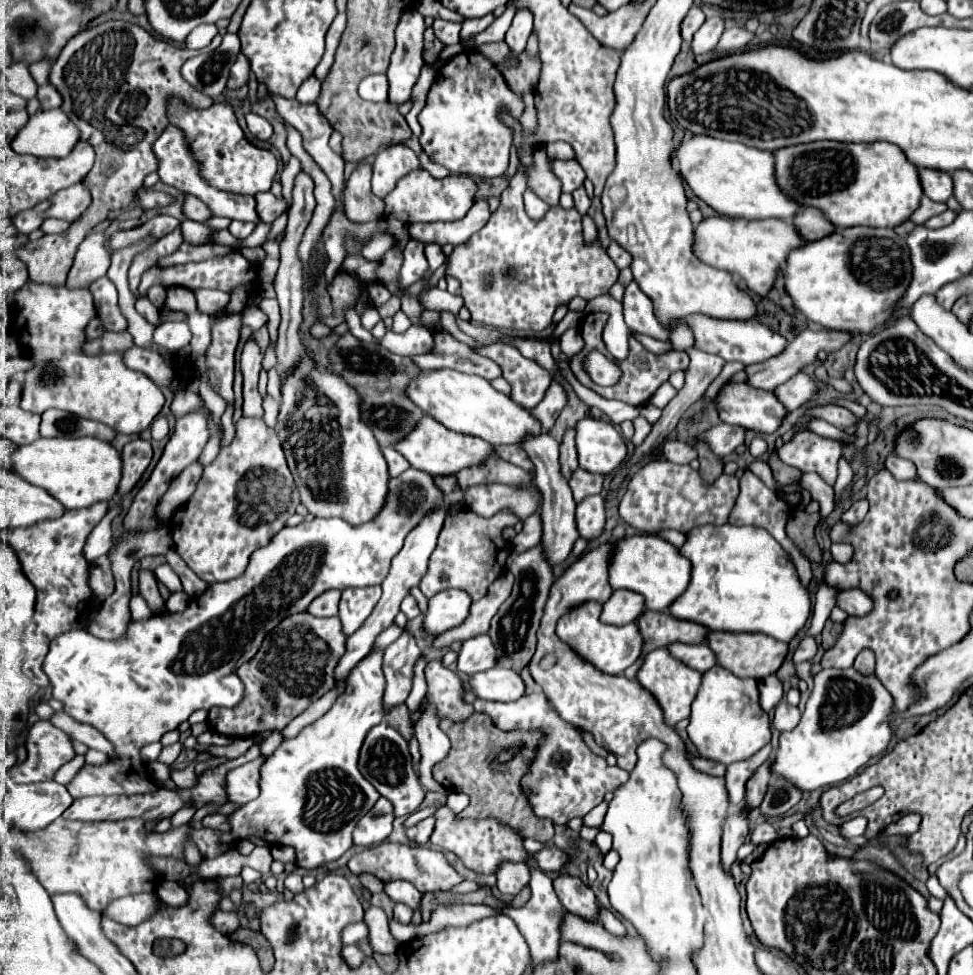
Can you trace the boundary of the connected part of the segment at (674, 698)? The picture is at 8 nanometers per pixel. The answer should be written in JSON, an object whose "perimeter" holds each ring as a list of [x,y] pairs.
{"perimeter":[[[661,647],[661,649],[655,649],[653,653],[649,653],[647,659],[645,659],[645,663],[643,663],[643,667],[641,667],[639,673],[637,673],[637,681],[639,681],[645,689],[649,689],[649,691],[657,697],[659,705],[663,707],[667,725],[675,725],[677,721],[689,717],[691,701],[693,701],[695,695],[697,695],[697,689],[699,689],[699,685],[701,685],[701,677],[703,677],[703,675],[701,675],[699,671],[685,667],[683,661],[677,661],[677,659],[669,653],[667,647]]]}

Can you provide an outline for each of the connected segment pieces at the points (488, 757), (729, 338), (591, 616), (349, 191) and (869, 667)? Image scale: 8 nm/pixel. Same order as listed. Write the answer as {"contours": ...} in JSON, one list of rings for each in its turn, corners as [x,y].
{"contours":[[[[473,713],[463,723],[441,721],[439,725],[441,731],[451,739],[451,751],[447,759],[435,767],[433,775],[445,789],[467,793],[471,799],[469,807],[457,817],[495,817],[497,821],[503,821],[503,825],[509,825],[515,833],[521,833],[521,837],[531,837],[541,843],[551,841],[553,823],[549,819],[535,819],[535,813],[519,785],[523,773],[529,769],[541,735],[529,731],[501,731],[483,713]]],[[[693,315],[691,319],[693,331],[695,331],[695,347],[713,355],[723,357],[725,361],[741,361],[743,365],[749,363],[761,363],[765,357],[777,357],[777,353],[785,351],[787,339],[783,339],[779,333],[767,329],[759,321],[723,321],[723,319],[713,319],[713,317],[703,317],[703,315]]],[[[585,601],[585,605],[577,605],[577,609],[569,609],[569,613],[565,613],[565,617],[561,617],[561,621],[557,623],[557,635],[571,649],[575,649],[585,661],[593,663],[599,671],[621,675],[641,655],[641,633],[637,633],[637,627],[605,625],[599,619],[601,609],[603,607],[595,601]]],[[[357,165],[345,187],[345,215],[355,223],[369,223],[383,217],[383,201],[371,193],[371,165]]],[[[863,649],[861,651],[861,659],[855,659],[855,669],[859,669],[859,671],[873,671],[873,667],[875,667],[873,651]]]]}

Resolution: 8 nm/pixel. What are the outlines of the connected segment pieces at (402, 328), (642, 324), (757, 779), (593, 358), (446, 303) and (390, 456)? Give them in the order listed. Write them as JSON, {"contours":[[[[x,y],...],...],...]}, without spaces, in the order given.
{"contours":[[[[399,309],[399,311],[393,315],[393,327],[391,327],[391,331],[395,331],[395,333],[405,333],[409,327],[411,327],[409,317]]],[[[631,281],[625,289],[623,313],[625,313],[625,323],[633,333],[649,335],[659,341],[667,339],[669,333],[659,325],[651,299],[639,289],[639,285],[635,281]]],[[[767,761],[765,765],[761,765],[761,769],[757,769],[757,773],[747,781],[747,807],[759,807],[765,793],[767,793],[767,785],[769,779],[773,777],[773,771],[769,769],[769,765],[773,765],[771,761]]],[[[593,351],[587,359],[585,359],[585,369],[589,371],[589,377],[593,379],[595,385],[615,385],[617,379],[621,377],[621,369],[617,367],[617,363],[613,363],[611,359],[607,359],[605,355]]],[[[429,289],[429,291],[421,293],[417,299],[419,299],[419,303],[421,303],[421,307],[424,309],[459,313],[459,309],[463,307],[463,299],[461,297],[455,297],[455,295],[447,293],[447,291]]],[[[385,449],[383,455],[385,455],[385,461],[389,465],[389,475],[391,477],[395,477],[395,475],[403,473],[405,469],[409,469],[409,461],[401,453],[397,453],[395,449]]]]}

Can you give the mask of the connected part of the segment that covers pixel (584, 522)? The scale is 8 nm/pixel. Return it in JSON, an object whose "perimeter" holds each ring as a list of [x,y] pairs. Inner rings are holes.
{"perimeter":[[[591,495],[577,505],[577,531],[581,539],[593,541],[603,533],[605,507],[601,495]]]}

